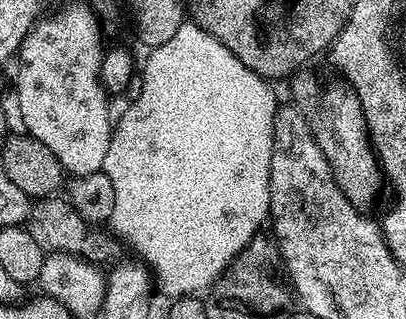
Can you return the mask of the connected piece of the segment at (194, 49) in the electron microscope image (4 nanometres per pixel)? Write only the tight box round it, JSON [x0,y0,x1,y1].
[101,19,277,298]

